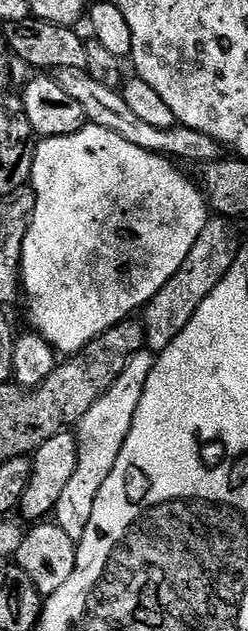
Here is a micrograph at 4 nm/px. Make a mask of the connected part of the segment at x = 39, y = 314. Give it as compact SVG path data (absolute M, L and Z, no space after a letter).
M90 124L78 130L76 134L60 138L44 138L35 146L35 159L31 169L30 187L35 191L35 207L31 213L31 223L27 226L27 235L23 244L23 255L19 265L21 275L21 290L27 294L27 314L31 317L30 329L48 342L60 355L74 356L87 347L94 338L100 338L106 330L113 328L119 322L126 322L131 314L142 311L147 303L152 302L169 284L169 280L185 264L193 244L197 244L197 236L205 228L209 220L209 207L203 191L194 181L191 182L178 170L172 159L162 154L151 154L145 148L137 148L137 144L129 144L117 132L109 132L109 128L92 126Z

